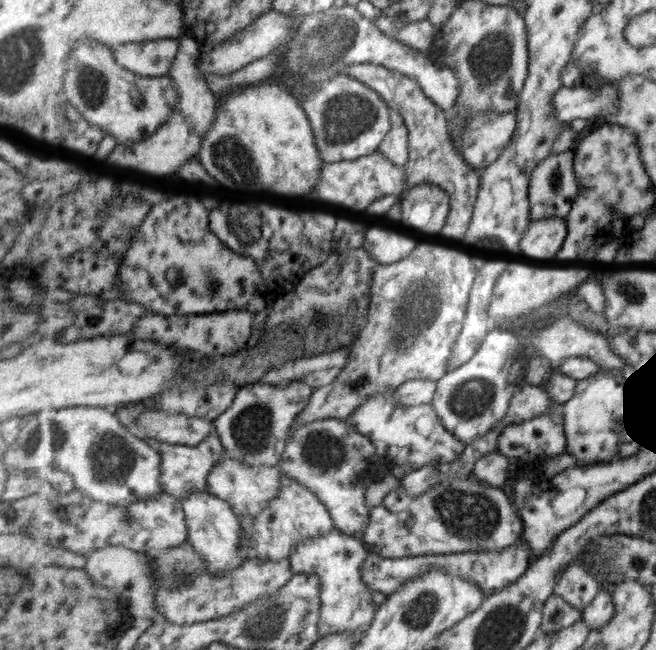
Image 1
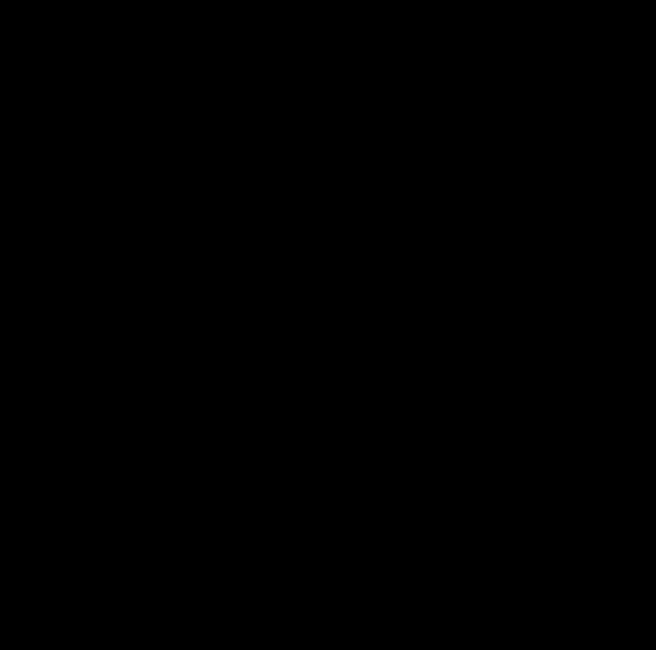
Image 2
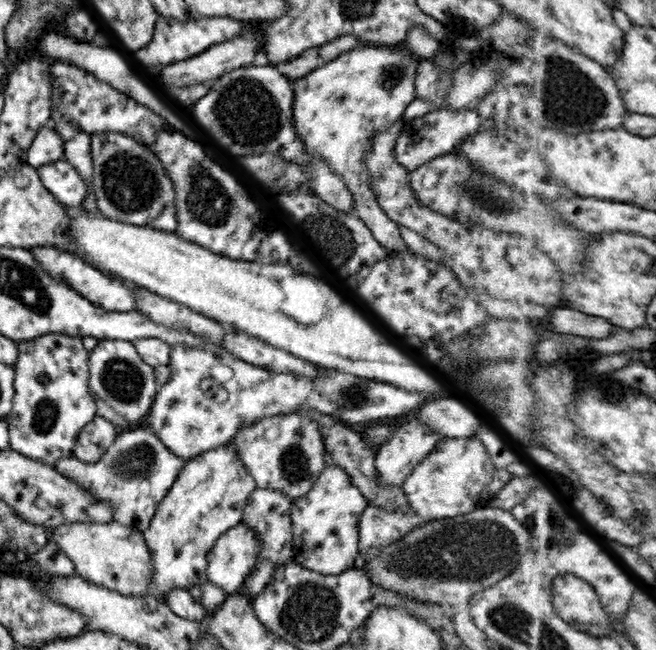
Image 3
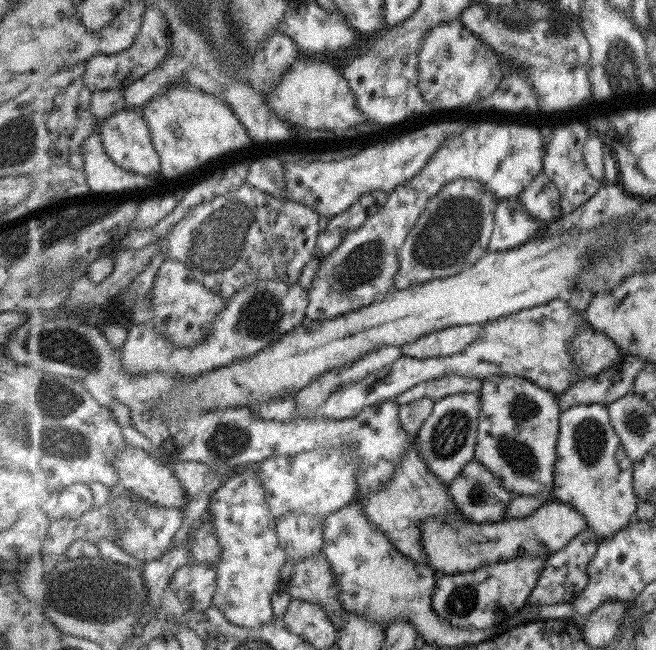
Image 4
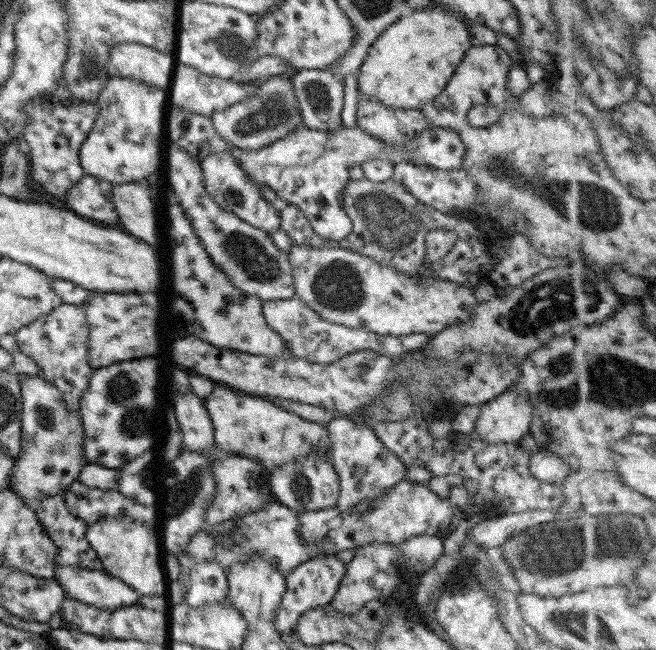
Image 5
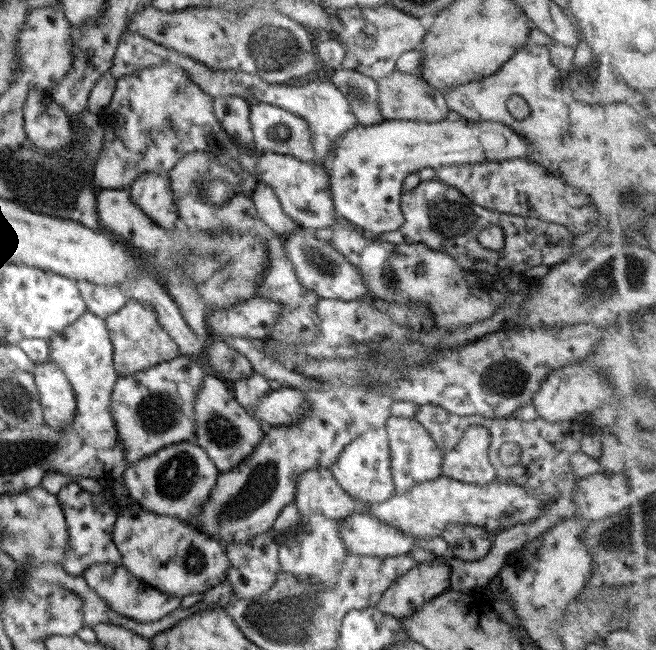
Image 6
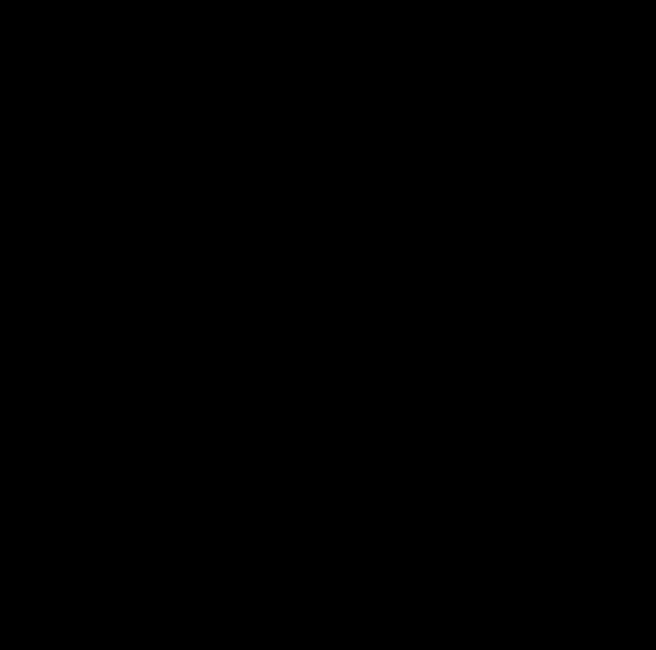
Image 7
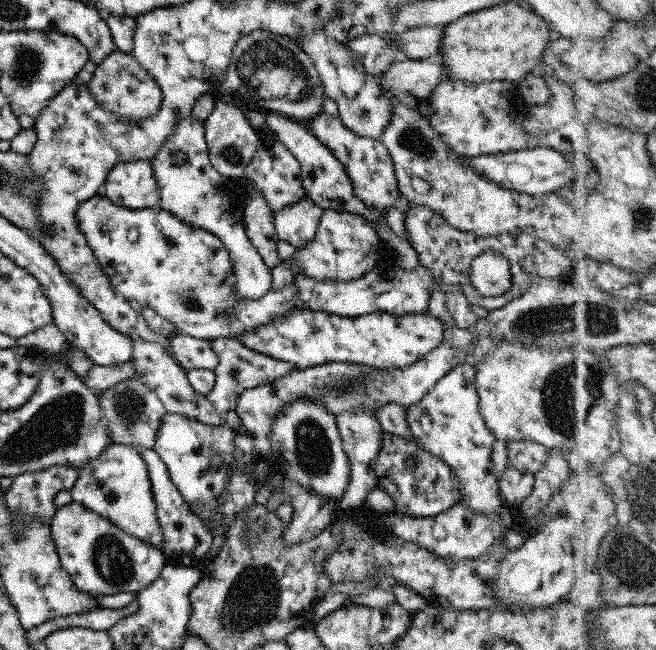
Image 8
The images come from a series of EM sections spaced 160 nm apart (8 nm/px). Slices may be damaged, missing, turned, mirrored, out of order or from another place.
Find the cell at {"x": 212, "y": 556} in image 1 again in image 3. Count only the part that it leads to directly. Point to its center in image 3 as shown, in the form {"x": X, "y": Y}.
{"x": 410, "y": 444}

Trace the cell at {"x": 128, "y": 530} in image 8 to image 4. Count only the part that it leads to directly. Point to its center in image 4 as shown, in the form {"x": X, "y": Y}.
{"x": 478, "y": 496}

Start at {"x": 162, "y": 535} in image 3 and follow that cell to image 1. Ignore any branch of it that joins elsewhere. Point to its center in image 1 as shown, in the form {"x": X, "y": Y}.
{"x": 329, "y": 457}

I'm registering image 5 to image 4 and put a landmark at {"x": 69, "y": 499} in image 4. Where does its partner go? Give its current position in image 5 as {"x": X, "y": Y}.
{"x": 552, "y": 462}

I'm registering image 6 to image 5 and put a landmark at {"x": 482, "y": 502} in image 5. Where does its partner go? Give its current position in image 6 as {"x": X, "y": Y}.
{"x": 531, "y": 496}

